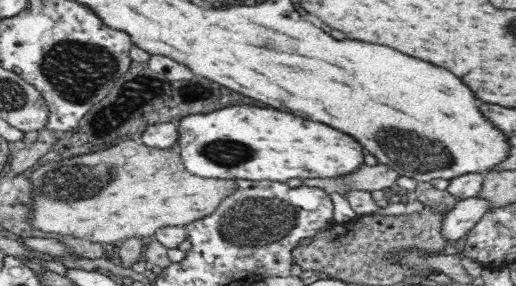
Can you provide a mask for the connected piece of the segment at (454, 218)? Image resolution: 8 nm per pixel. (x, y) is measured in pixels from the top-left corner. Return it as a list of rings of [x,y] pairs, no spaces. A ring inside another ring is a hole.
[[[472,197],[458,200],[442,220],[441,234],[446,240],[458,240],[478,224],[490,210],[490,200]]]

